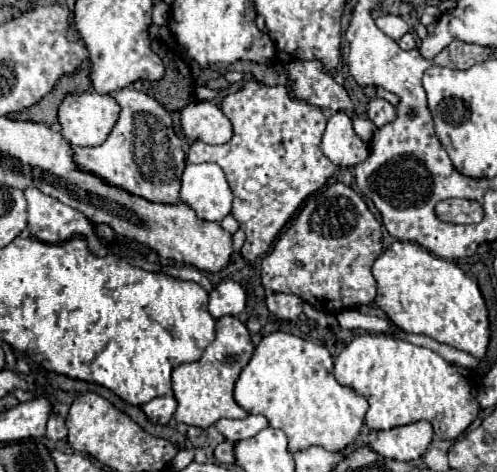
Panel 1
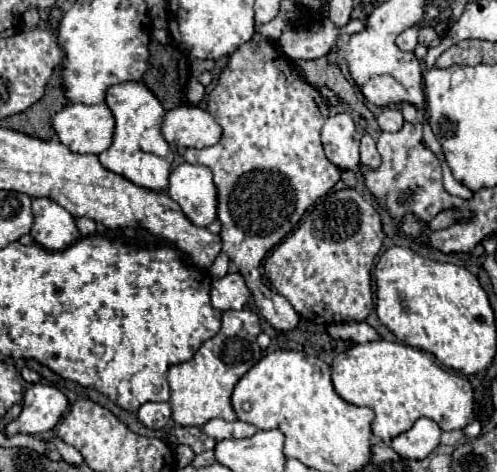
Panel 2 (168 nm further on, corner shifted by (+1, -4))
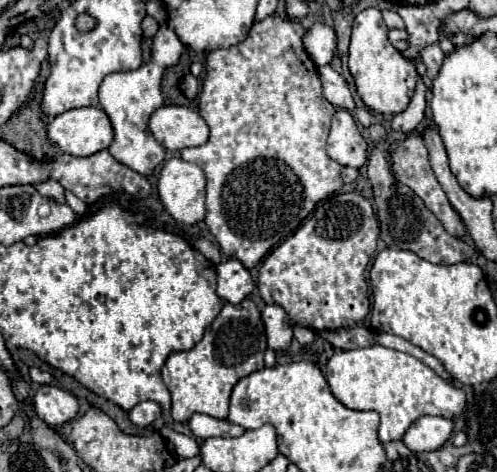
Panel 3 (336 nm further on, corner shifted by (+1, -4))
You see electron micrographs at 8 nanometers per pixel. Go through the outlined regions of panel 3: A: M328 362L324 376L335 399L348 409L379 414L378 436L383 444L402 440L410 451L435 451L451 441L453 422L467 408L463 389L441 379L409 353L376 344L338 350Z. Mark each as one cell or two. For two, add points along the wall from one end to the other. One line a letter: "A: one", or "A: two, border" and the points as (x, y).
A: two, border (454, 419), (437, 414), (423, 414), (408, 427), (402, 439)

